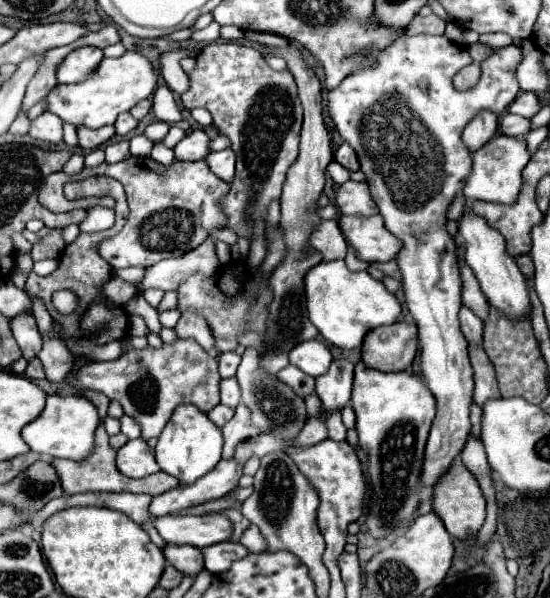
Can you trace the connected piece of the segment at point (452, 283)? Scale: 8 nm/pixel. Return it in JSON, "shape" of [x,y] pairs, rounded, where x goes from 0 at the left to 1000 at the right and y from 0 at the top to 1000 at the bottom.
{"shape":[[[760,59],[760,62],[724,62],[724,69],[702,79],[687,92],[687,109],[680,115],[658,115],[658,122],[640,122],[629,129],[615,149],[596,156],[596,186],[629,239],[640,242],[655,266],[655,283],[665,293],[665,306],[673,309],[673,323],[680,339],[698,363],[702,383],[716,390],[731,403],[731,416],[720,430],[724,450],[731,457],[731,477],[738,490],[738,510],[745,527],[756,533],[760,543],[760,567],[764,567],[764,604],[767,604],[767,627],[778,651],[789,657],[796,674],[796,691],[789,697],[782,731],[775,741],[771,778],[760,798],[764,821],[782,821],[789,811],[815,791],[822,771],[840,758],[858,707],[855,707],[855,677],[862,661],[862,620],[851,600],[851,574],[833,543],[833,520],[840,513],[836,487],[840,467],[829,433],[829,406],[825,396],[811,383],[811,356],[822,333],[844,316],[851,293],[858,289],[858,259],[840,242],[840,216],[858,202],[873,186],[913,189],[927,179],[938,166],[945,145],[938,135],[938,112],[953,99],[949,79],[920,75],[898,82],[898,89],[876,102],[876,125],[873,135],[851,149],[833,152],[825,149],[822,129],[847,109],[858,105],[844,75],[818,72],[807,59]]]}

